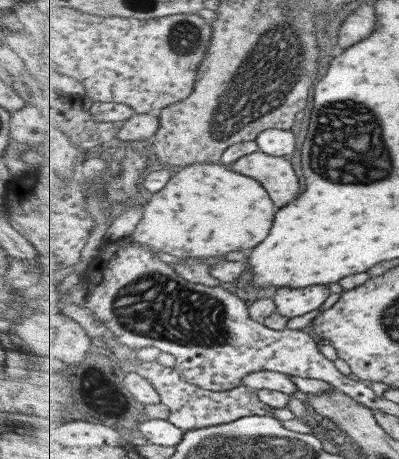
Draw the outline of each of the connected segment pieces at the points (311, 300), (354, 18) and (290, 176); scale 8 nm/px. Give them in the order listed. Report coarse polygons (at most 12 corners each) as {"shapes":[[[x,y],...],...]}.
{"shapes":[[[328,285],[278,288],[270,295],[291,320],[320,309]],[[358,7],[343,21],[343,50],[359,44],[375,30],[375,8]],[[259,150],[232,168],[263,180],[279,208],[301,194],[301,180],[287,158]]]}

